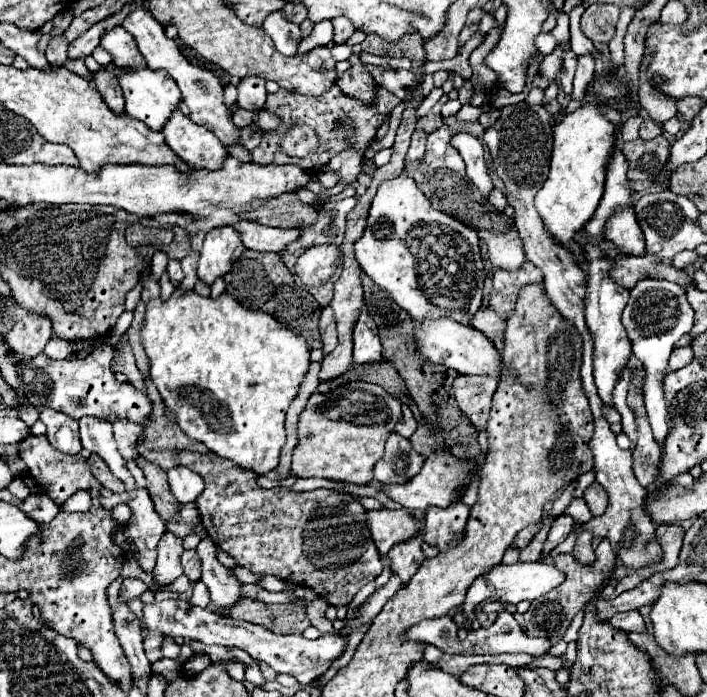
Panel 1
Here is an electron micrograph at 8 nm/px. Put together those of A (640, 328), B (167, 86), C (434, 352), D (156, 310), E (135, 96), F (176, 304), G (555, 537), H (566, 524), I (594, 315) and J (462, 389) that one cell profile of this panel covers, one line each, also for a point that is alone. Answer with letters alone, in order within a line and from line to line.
A
B E
C
D F
G H
I
J

